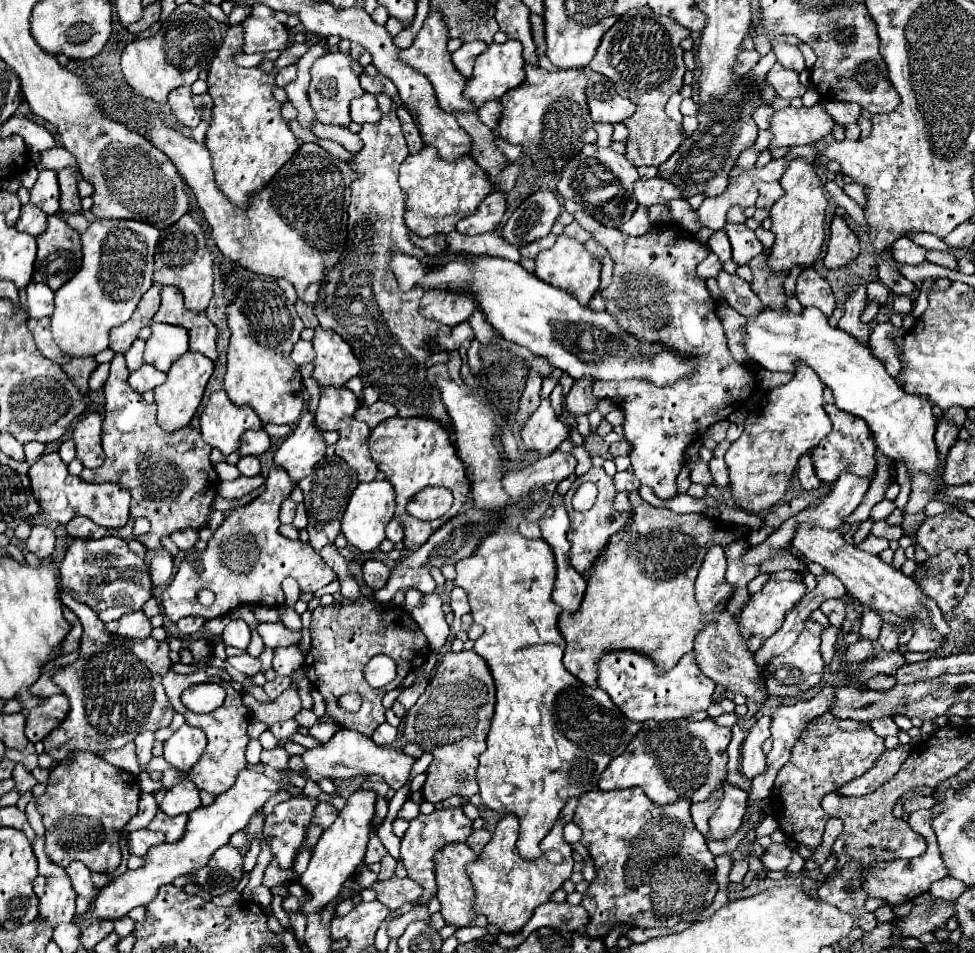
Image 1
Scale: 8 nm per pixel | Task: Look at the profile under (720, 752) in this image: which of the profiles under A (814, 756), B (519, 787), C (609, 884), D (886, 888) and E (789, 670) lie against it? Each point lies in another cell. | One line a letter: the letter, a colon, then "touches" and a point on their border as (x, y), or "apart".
A: apart
B: touches (618, 755)
C: touches (647, 795)
D: apart
E: apart

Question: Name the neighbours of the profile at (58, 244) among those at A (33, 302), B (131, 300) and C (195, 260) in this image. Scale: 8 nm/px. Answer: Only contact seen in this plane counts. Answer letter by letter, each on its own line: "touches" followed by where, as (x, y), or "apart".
A: touches (45, 283)
B: touches (80, 265)
C: apart

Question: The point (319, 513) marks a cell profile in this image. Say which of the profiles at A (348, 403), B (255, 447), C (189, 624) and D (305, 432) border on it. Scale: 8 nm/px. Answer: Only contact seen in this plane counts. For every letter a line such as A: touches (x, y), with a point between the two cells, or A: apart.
A: touches (348, 466)
B: apart
C: apart
D: touches (313, 468)

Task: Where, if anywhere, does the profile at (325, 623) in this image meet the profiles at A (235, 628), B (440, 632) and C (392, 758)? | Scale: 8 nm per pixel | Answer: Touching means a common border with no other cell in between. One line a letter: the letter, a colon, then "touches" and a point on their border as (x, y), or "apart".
A: apart
B: touches (420, 630)
C: touches (356, 730)

